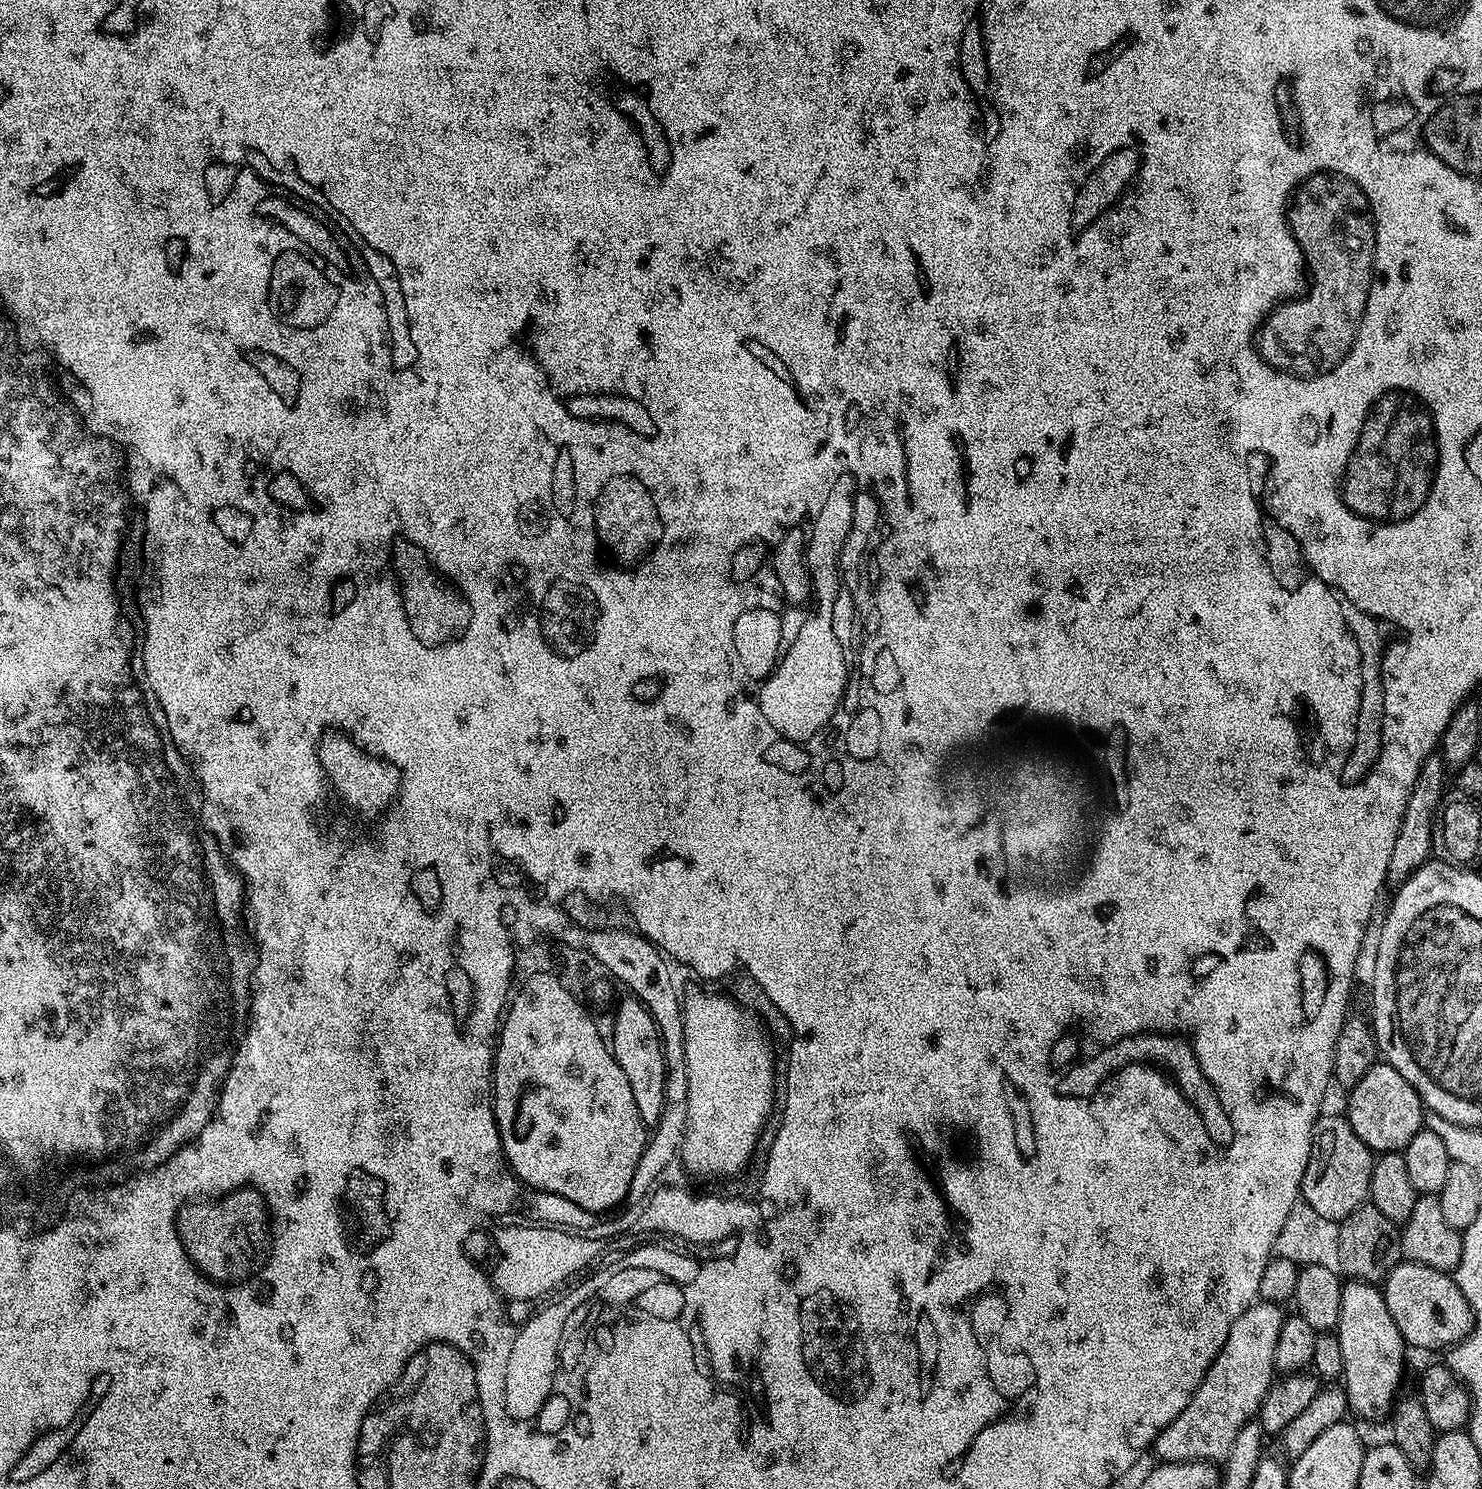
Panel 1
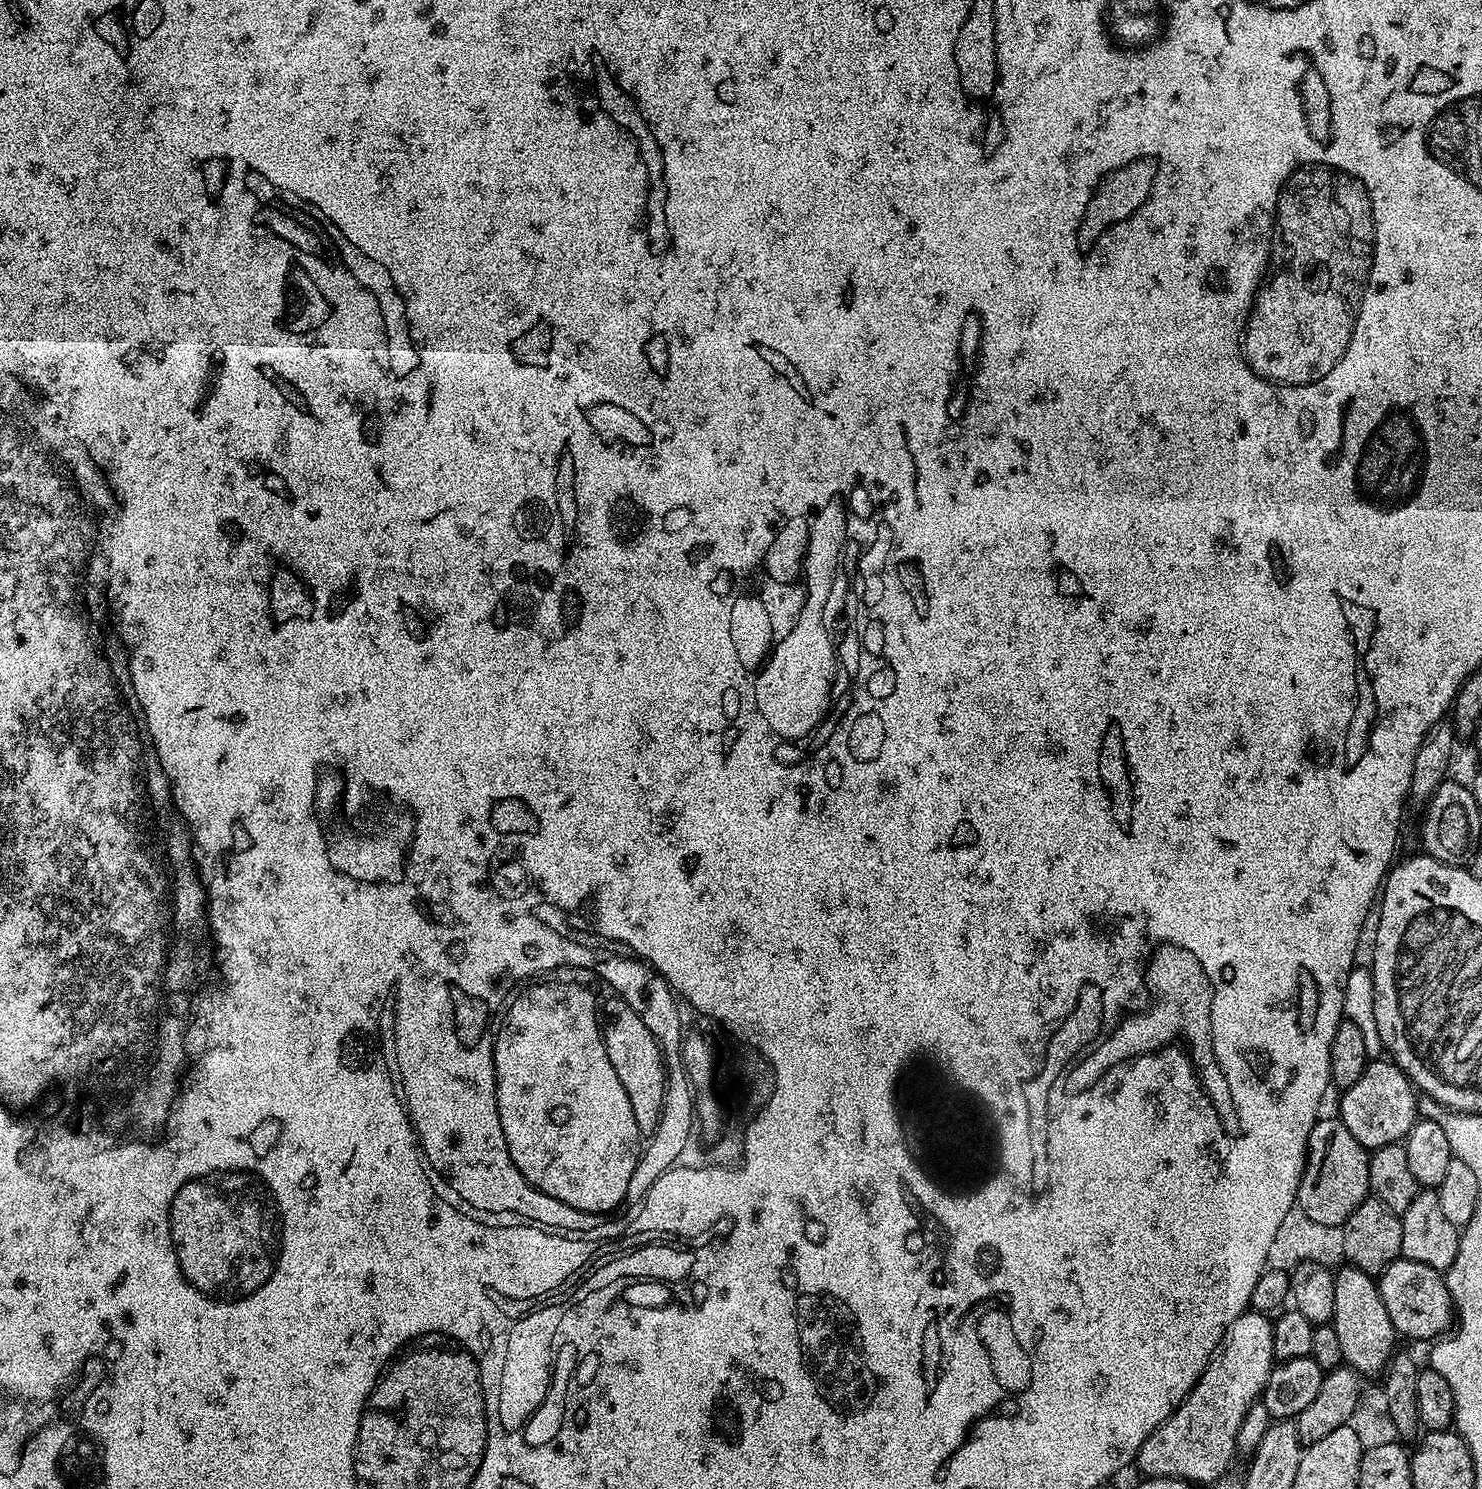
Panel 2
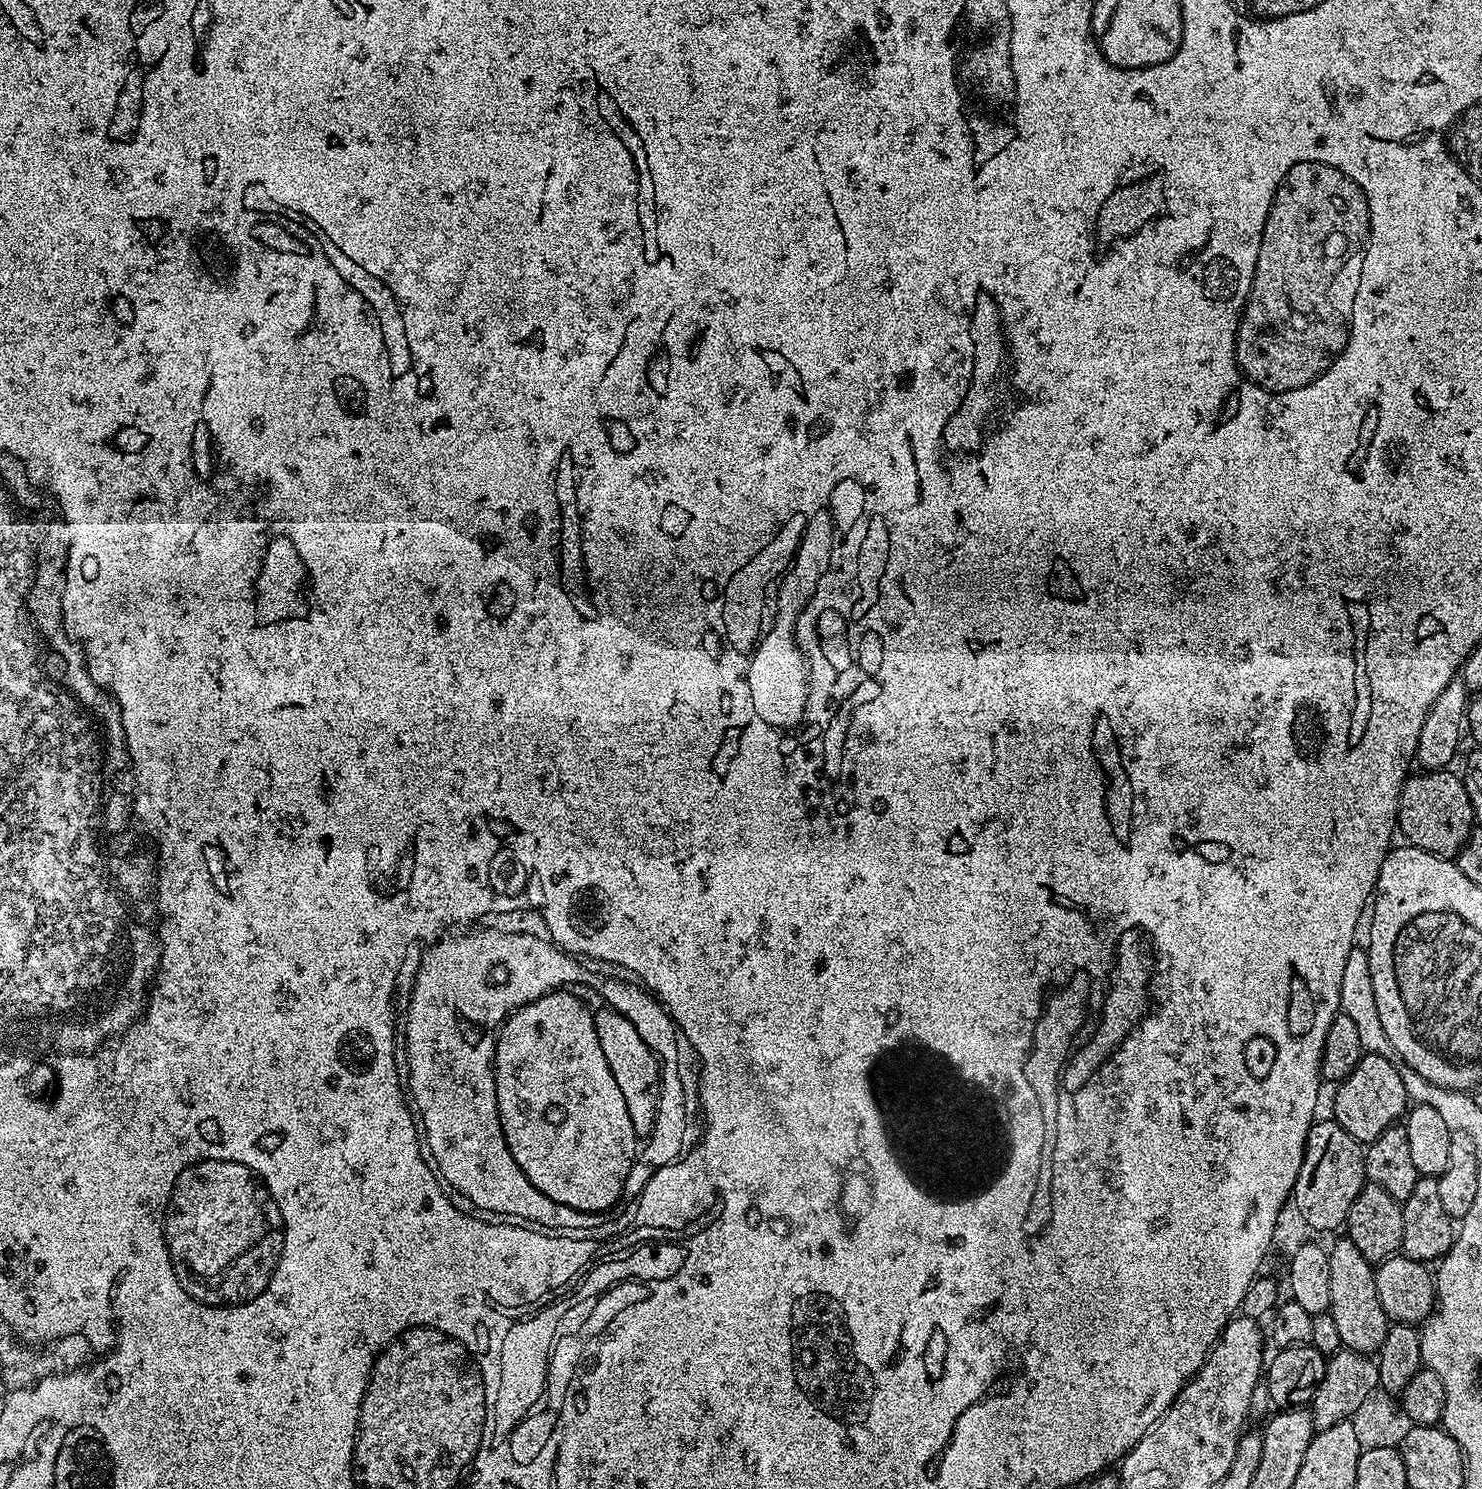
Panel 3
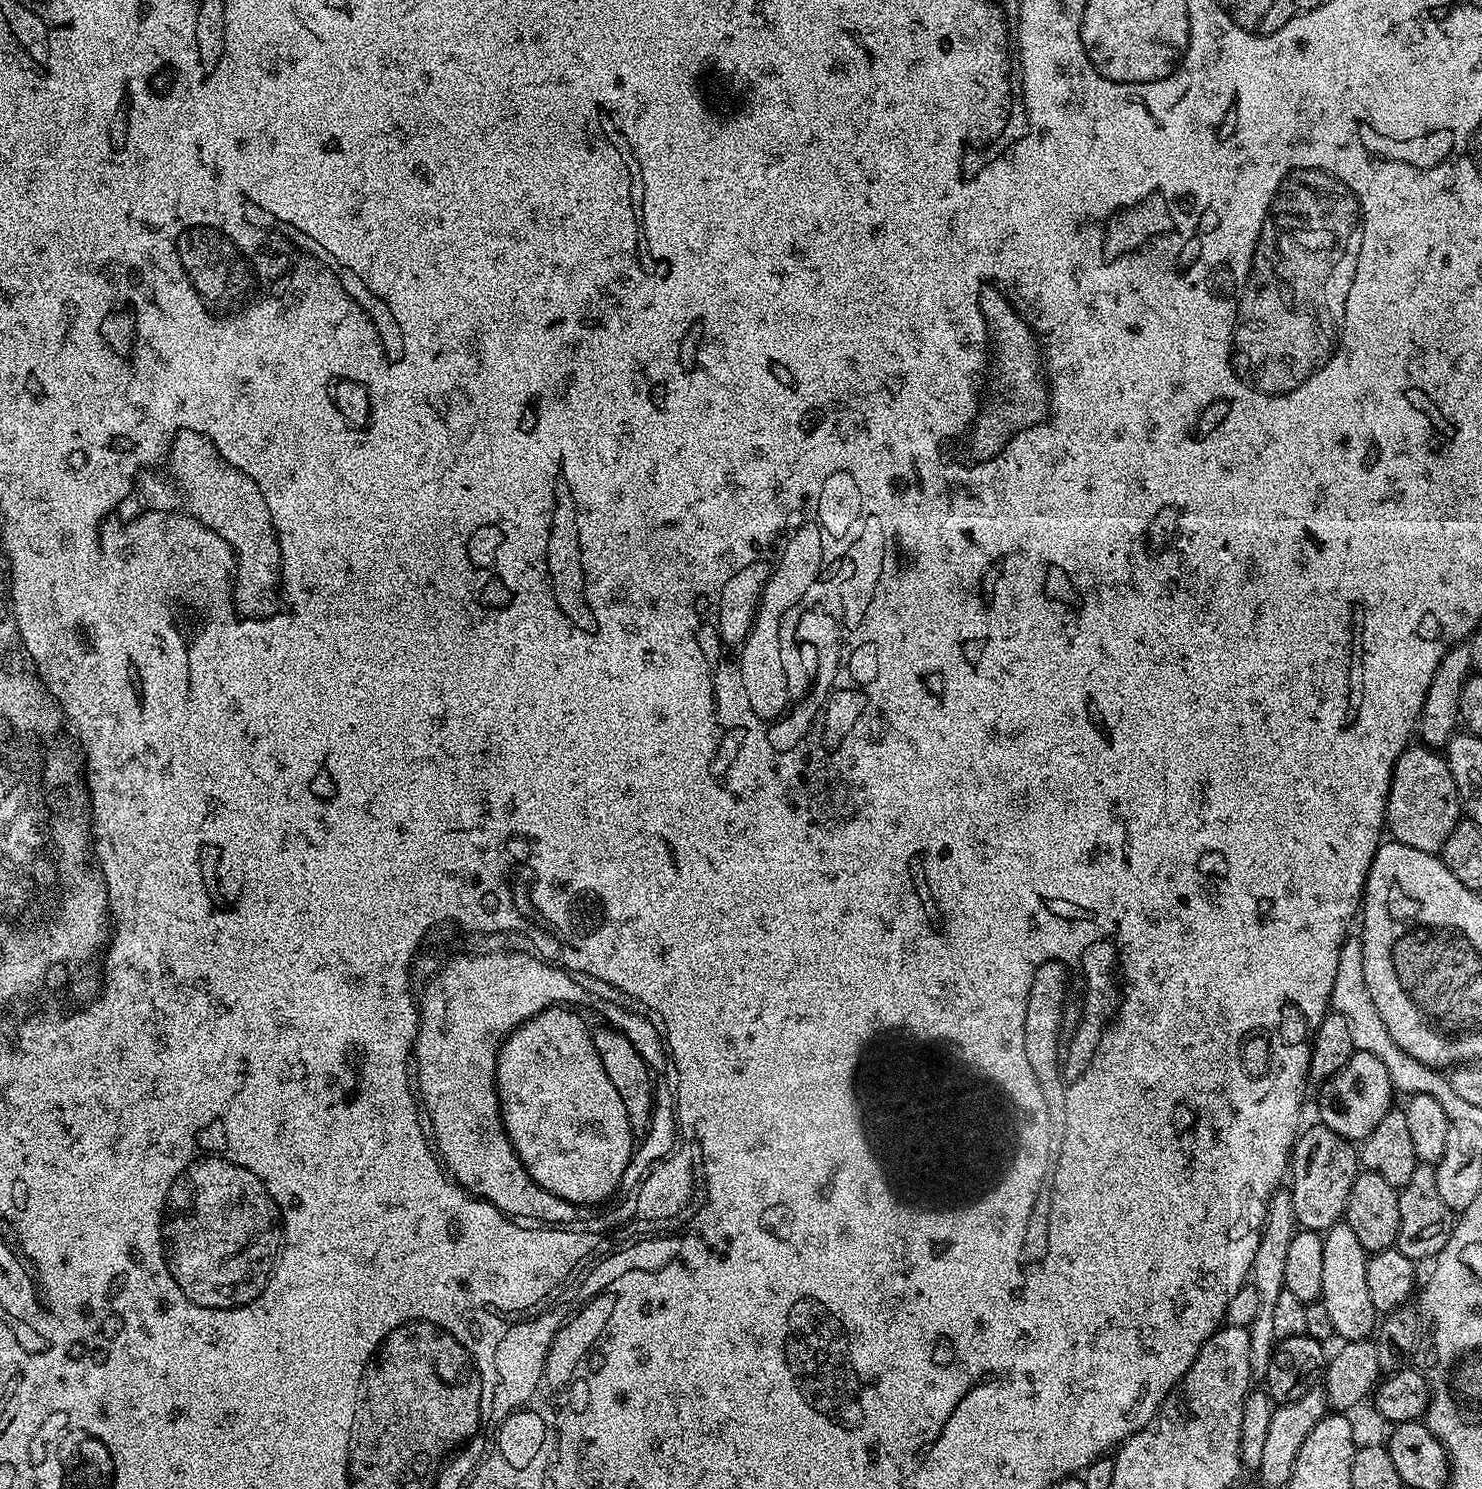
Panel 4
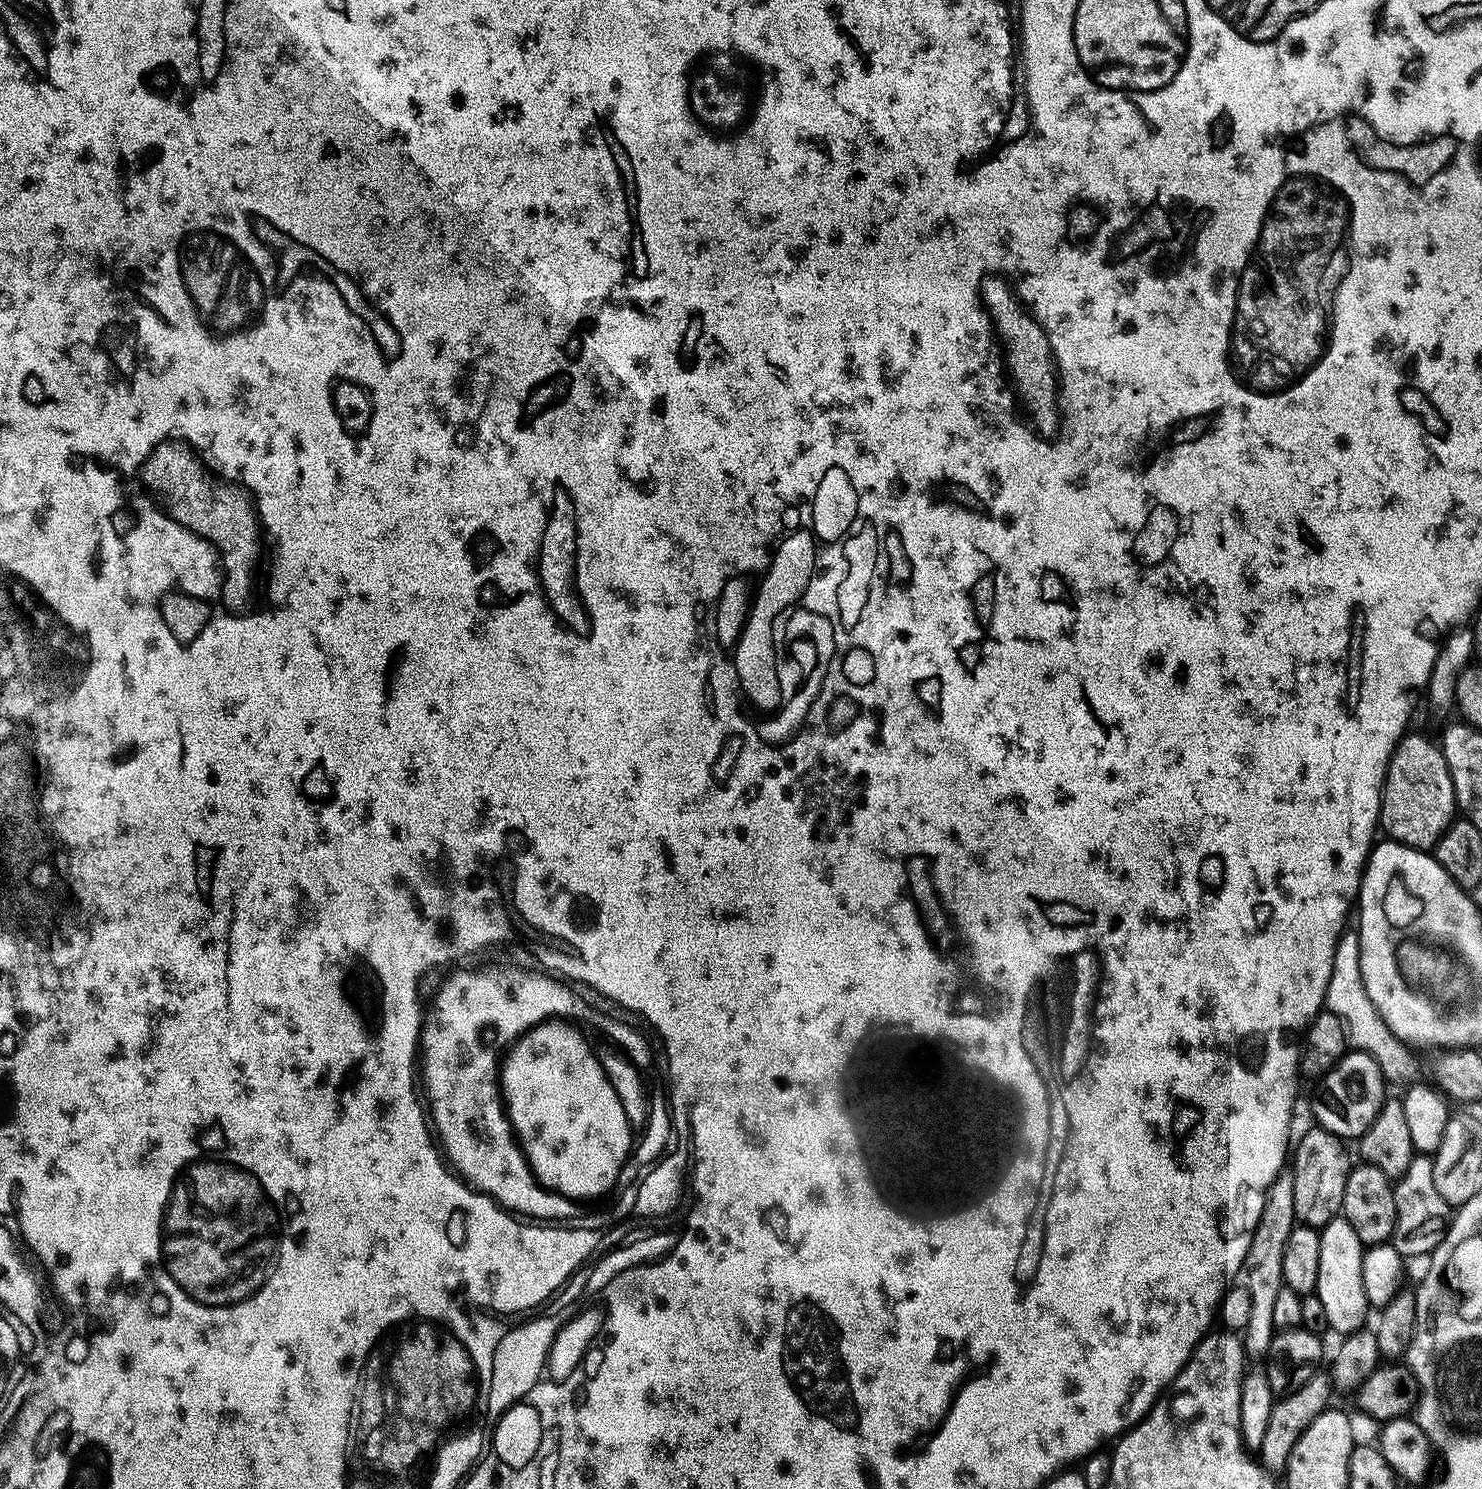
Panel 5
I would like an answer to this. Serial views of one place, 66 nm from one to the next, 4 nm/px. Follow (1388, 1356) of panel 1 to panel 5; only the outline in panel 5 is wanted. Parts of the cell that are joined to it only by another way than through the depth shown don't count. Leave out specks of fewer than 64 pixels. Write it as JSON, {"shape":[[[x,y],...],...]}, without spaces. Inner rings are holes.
{"shape":[[[1343,1215],[1336,1216],[1329,1224],[1319,1229],[1322,1247],[1318,1253],[1318,1282],[1315,1296],[1322,1298],[1326,1309],[1326,1322],[1331,1331],[1349,1334],[1365,1327],[1370,1305],[1366,1290],[1362,1286],[1362,1258],[1365,1244],[1354,1234],[1354,1226],[1346,1222]]]}

